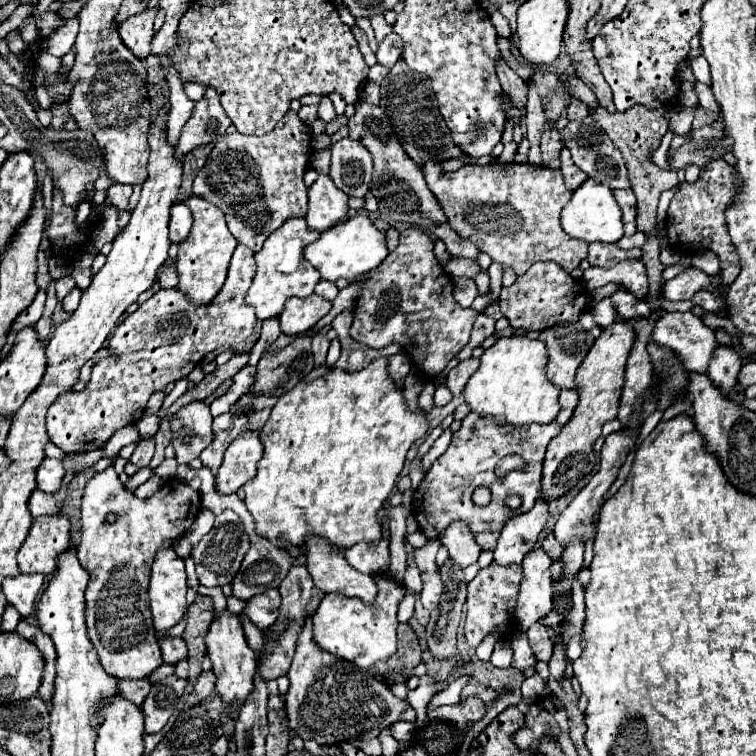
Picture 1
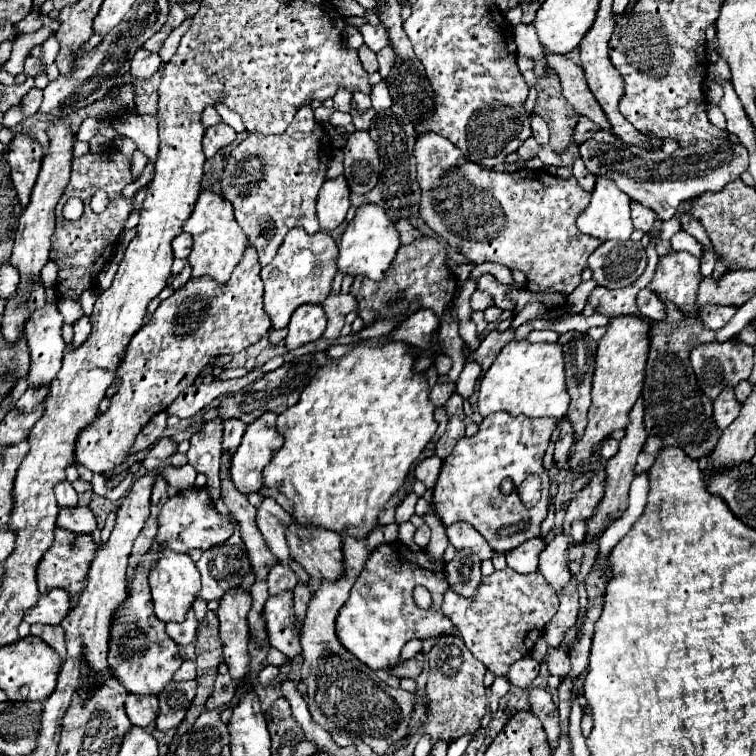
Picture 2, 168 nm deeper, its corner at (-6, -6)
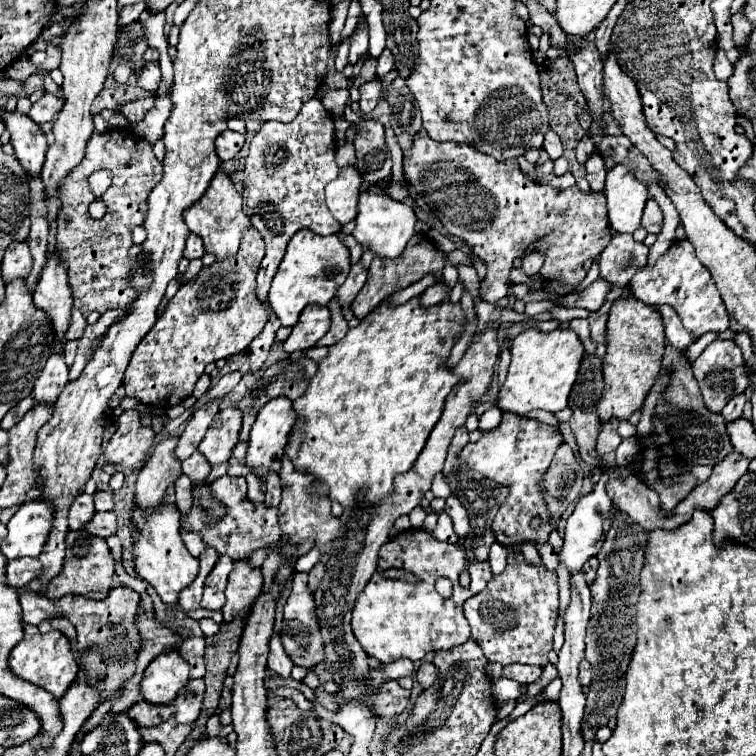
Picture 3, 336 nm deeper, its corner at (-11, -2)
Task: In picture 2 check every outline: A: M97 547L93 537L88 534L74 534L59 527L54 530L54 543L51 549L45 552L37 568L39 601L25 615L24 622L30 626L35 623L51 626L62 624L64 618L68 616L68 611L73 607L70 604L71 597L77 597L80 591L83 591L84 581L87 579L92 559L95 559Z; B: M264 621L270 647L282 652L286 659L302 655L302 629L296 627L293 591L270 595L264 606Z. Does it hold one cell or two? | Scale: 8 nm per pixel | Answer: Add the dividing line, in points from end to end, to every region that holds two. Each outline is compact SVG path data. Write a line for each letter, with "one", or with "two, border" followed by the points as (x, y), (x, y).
A: two, border (40, 595), (55, 587), (60, 587), (71, 596)
B: one

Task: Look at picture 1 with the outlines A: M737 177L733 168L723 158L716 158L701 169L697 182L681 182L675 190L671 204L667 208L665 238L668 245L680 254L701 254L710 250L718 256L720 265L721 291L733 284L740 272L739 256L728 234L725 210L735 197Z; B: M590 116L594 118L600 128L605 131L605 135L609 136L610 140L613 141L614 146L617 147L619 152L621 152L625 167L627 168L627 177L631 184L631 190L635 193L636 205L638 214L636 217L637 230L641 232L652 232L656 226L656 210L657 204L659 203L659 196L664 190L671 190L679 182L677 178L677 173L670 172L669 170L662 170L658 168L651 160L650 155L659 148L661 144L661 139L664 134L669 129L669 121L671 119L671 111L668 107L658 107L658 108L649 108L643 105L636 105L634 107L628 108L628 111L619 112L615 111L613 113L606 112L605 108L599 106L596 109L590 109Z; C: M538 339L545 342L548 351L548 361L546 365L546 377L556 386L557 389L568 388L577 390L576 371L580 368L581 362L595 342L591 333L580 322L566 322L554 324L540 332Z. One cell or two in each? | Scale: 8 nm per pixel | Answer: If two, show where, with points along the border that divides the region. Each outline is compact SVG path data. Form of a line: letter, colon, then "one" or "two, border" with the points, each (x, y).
A: one
B: one
C: one

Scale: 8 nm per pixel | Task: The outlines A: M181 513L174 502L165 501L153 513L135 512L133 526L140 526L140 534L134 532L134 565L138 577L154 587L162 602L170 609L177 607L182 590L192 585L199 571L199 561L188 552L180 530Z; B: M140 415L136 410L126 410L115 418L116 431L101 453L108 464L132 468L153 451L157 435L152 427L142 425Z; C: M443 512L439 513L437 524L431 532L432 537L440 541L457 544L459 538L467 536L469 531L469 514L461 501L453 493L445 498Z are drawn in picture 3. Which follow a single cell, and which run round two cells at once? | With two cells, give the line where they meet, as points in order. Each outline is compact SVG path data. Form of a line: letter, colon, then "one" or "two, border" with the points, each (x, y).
A: one
B: one
C: two, border (444, 511), (450, 519), (453, 531), (459, 537)

